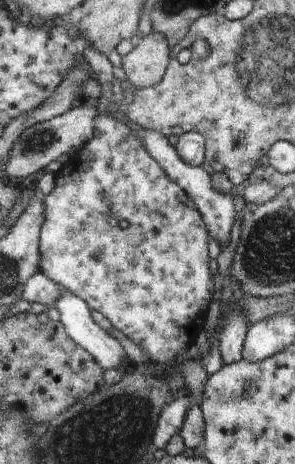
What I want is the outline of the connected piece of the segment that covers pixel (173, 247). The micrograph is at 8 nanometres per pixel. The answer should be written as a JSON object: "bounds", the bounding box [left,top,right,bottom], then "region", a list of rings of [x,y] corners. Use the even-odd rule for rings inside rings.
{"bounds":[39,37,217,363],"region":[[[79,37],[82,47],[84,47],[84,58],[93,72],[98,74],[98,81],[102,84],[102,95],[99,99],[98,108],[101,110],[95,119],[94,136],[84,146],[72,156],[69,161],[62,166],[55,166],[55,187],[43,200],[43,221],[39,232],[39,270],[50,280],[56,281],[63,288],[86,301],[92,311],[101,312],[110,322],[111,326],[123,332],[132,342],[138,343],[149,354],[149,358],[154,363],[172,363],[176,356],[180,354],[188,345],[196,344],[200,340],[200,332],[208,328],[209,305],[217,298],[216,294],[216,273],[212,272],[210,262],[212,258],[212,233],[209,231],[207,222],[203,214],[199,212],[191,197],[176,181],[164,172],[163,167],[154,157],[143,147],[138,140],[136,132],[128,125],[118,121],[113,115],[108,115],[105,110],[114,101],[113,92],[115,90],[115,77],[113,65],[107,59],[107,54],[99,51],[86,38]]]}

